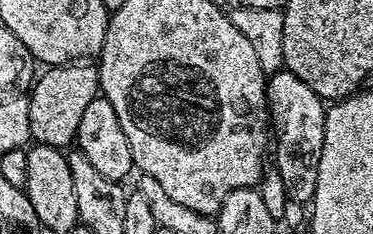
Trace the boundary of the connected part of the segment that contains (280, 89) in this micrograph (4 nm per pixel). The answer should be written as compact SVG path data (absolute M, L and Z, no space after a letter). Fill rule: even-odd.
M287 69L273 72L267 78L266 85L270 135L274 147L276 143L274 168L282 177L288 203L311 204L318 189L318 161L322 161L325 100L320 99L314 89L310 89L301 78Z

